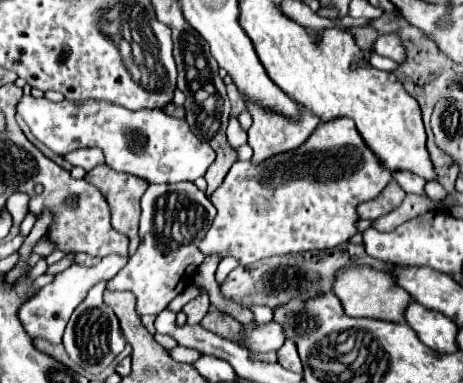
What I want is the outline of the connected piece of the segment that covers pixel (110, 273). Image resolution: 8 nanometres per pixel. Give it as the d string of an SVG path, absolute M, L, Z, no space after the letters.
M109 254L107 258L103 258L97 266L93 268L83 268L79 264L73 264L71 268L67 268L65 272L57 274L55 280L47 286L43 286L37 296L33 300L29 300L21 310L19 310L19 318L25 326L25 330L33 336L33 338L47 338L53 344L59 344L63 338L63 330L67 326L69 316L73 314L73 310L85 300L87 292L95 286L95 282L101 280L111 280L125 264L129 262L129 256L119 256L119 254Z

